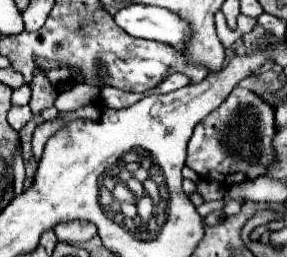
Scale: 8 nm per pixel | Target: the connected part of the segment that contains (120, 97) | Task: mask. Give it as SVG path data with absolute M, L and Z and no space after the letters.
M103 87L101 95L103 95L103 103L113 109L125 109L145 97L145 93L129 93L129 91L121 91L117 87Z

